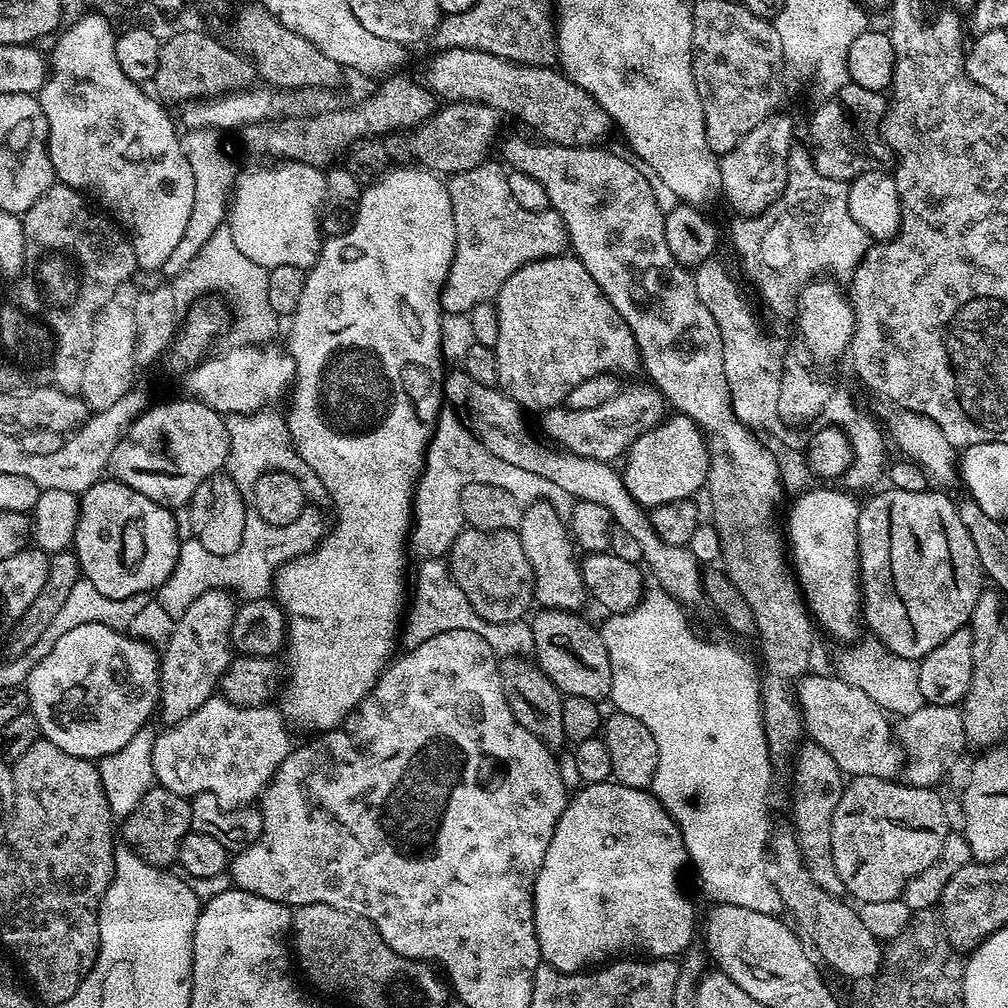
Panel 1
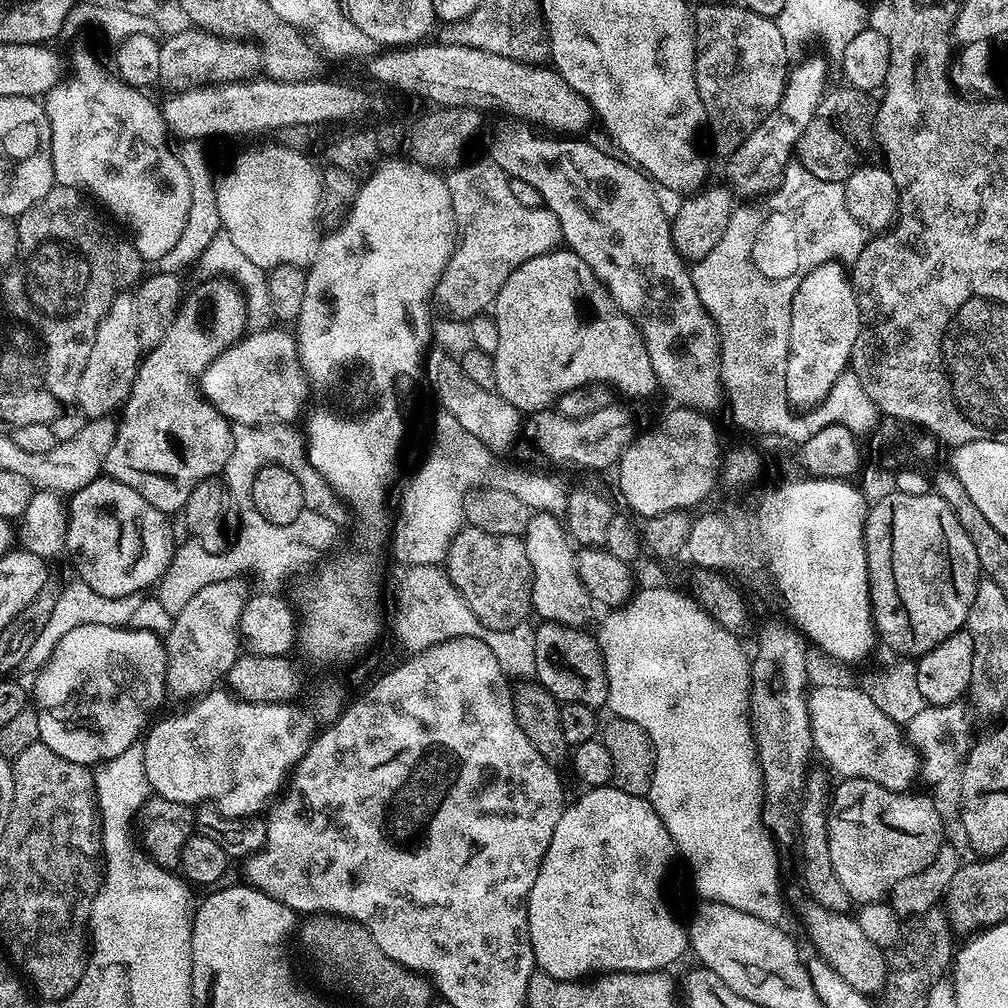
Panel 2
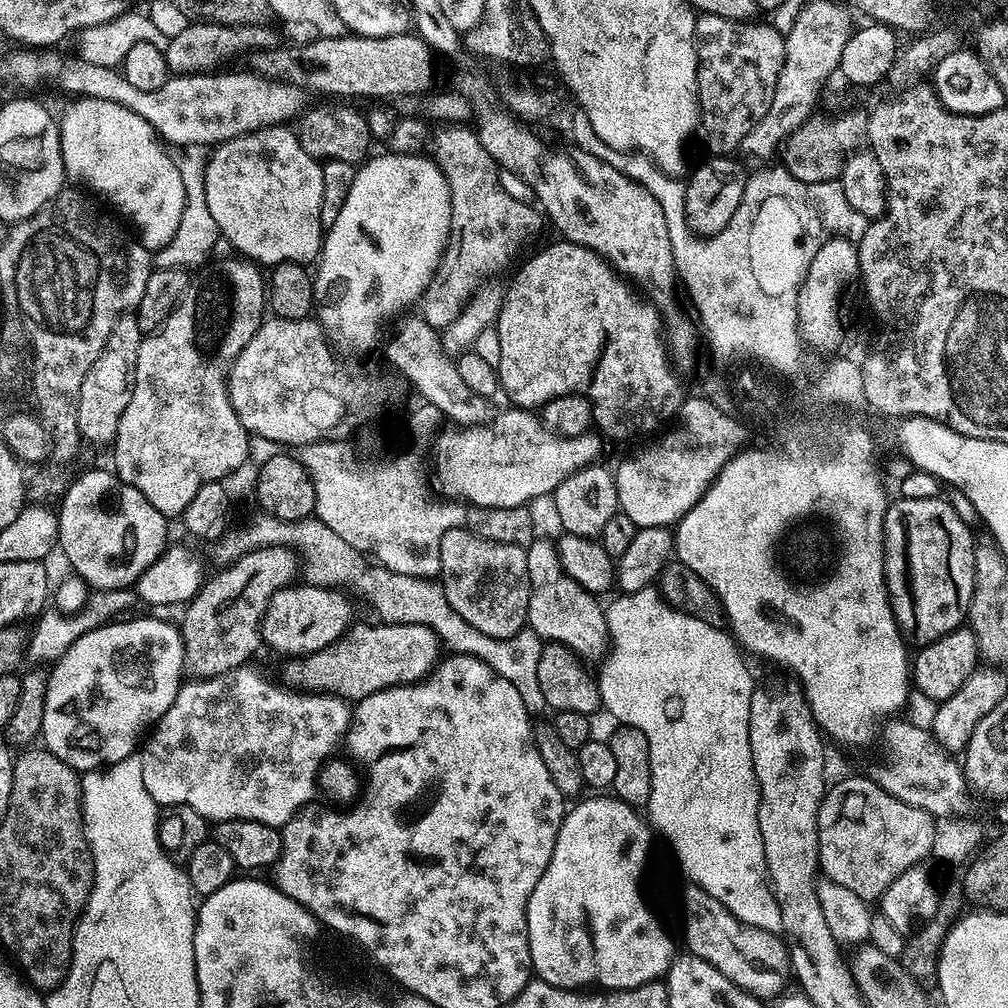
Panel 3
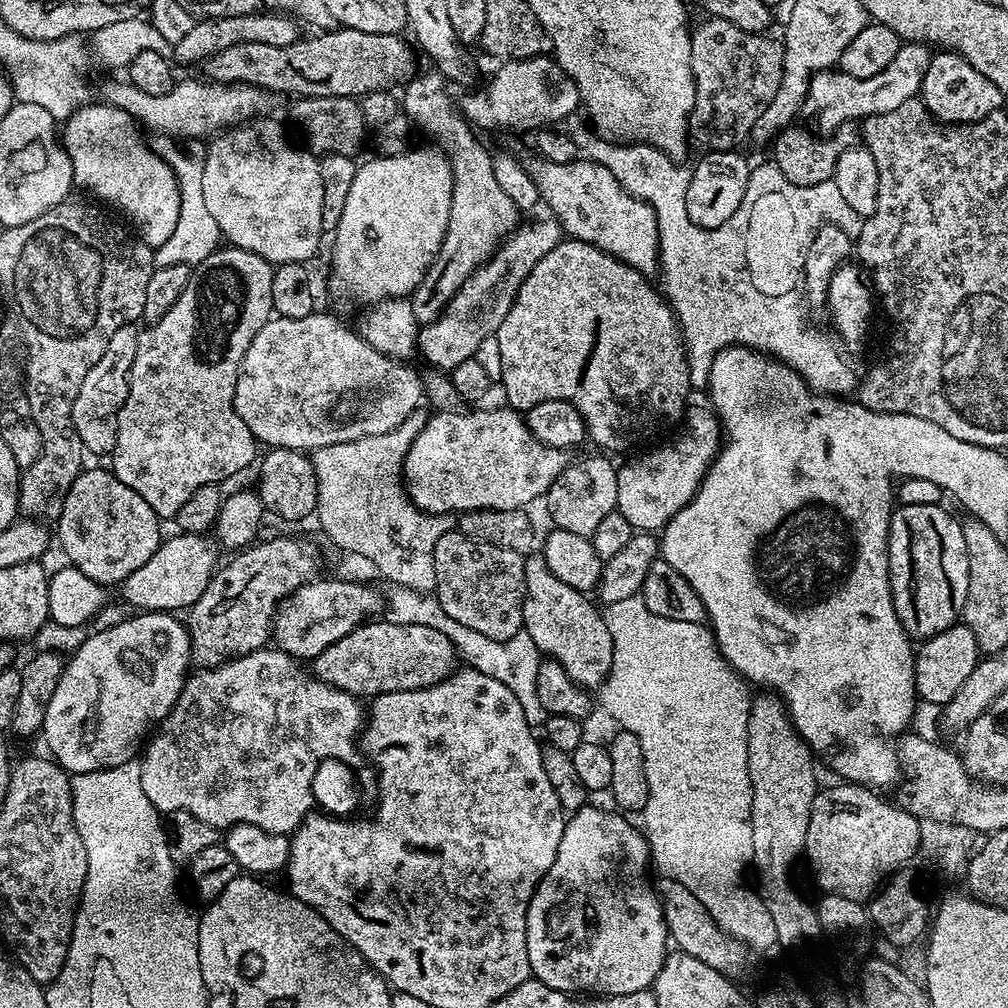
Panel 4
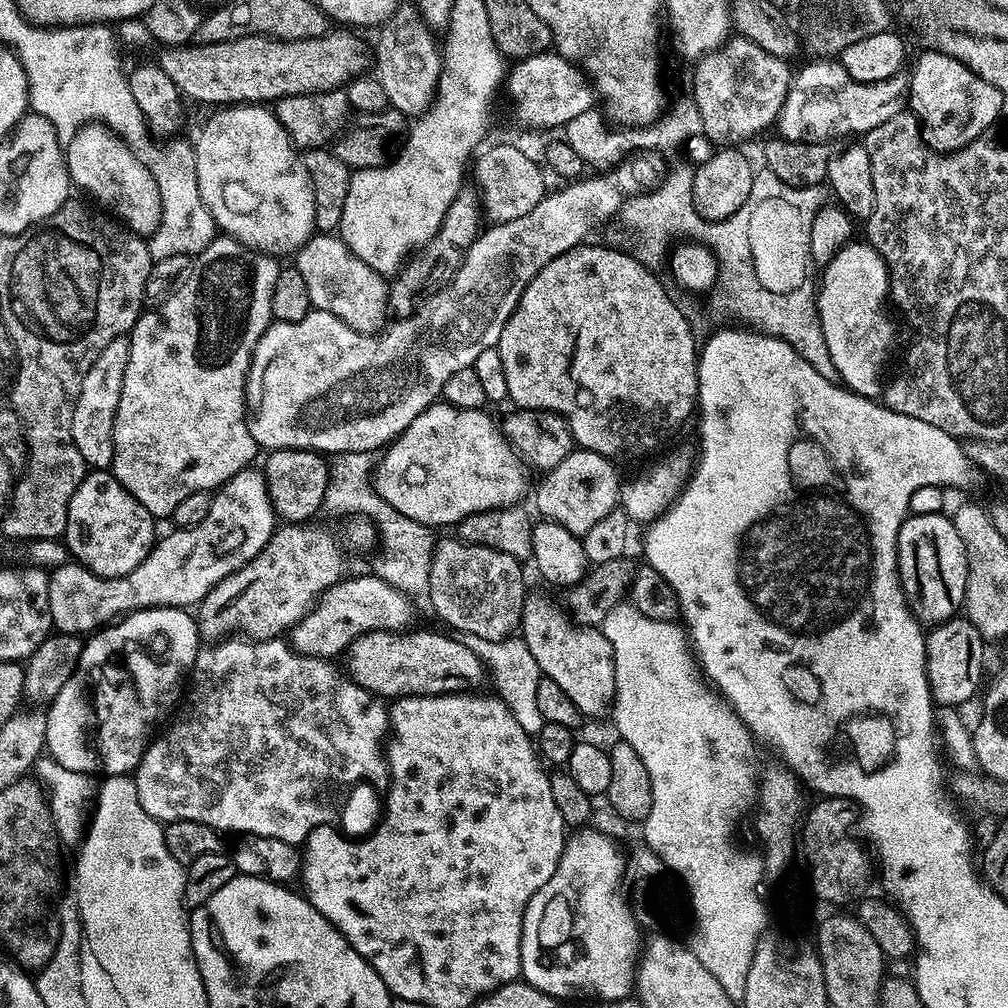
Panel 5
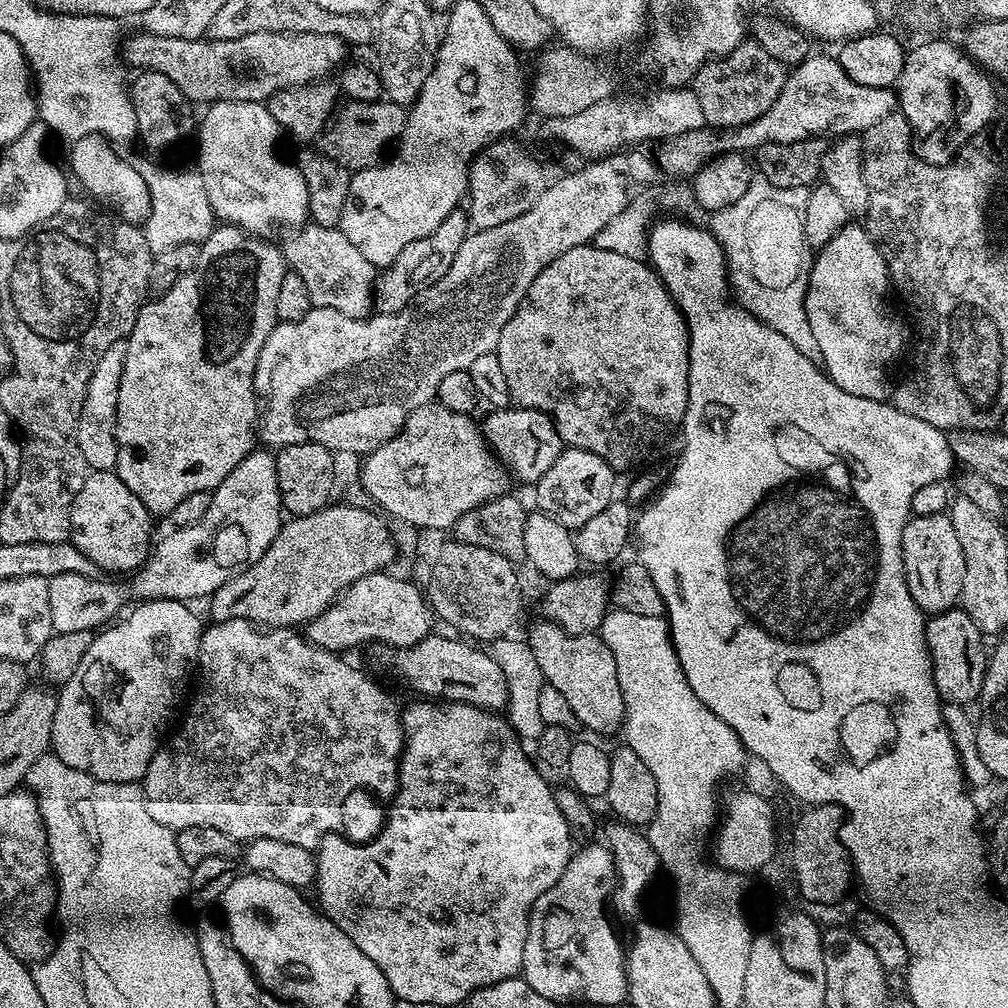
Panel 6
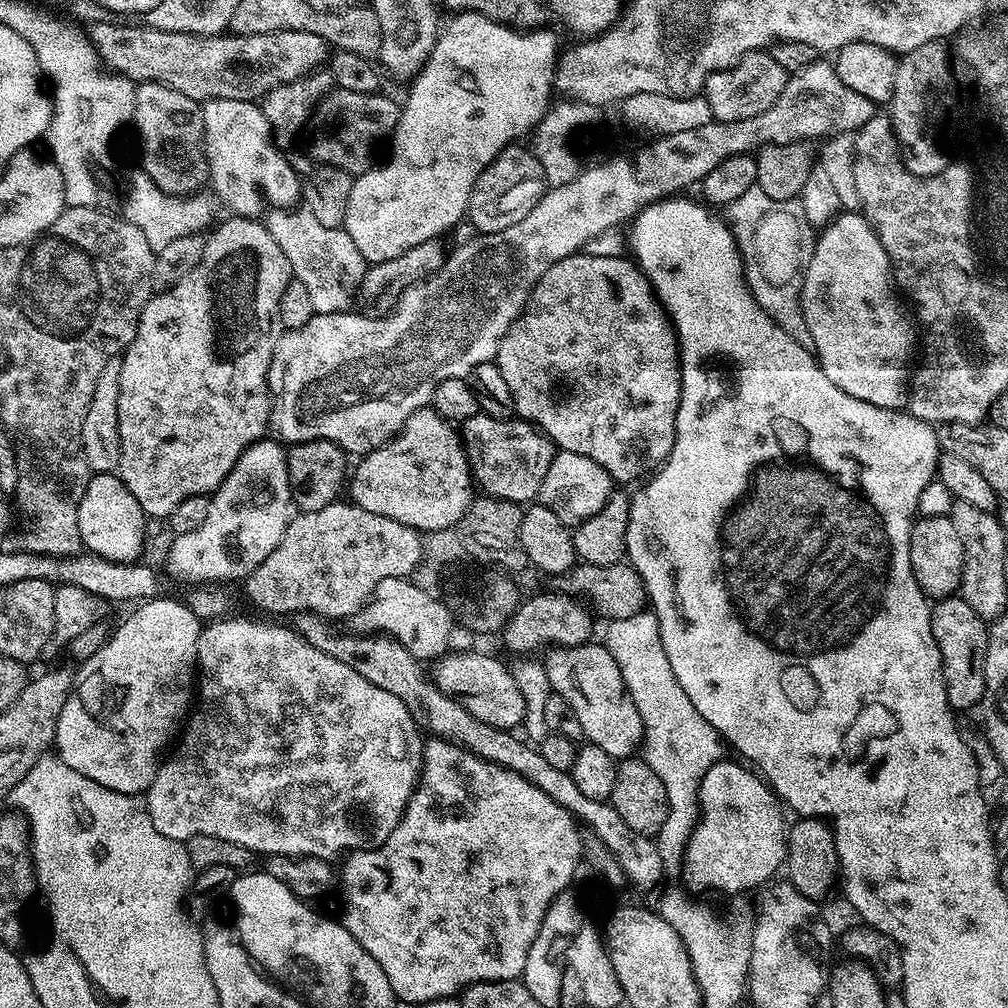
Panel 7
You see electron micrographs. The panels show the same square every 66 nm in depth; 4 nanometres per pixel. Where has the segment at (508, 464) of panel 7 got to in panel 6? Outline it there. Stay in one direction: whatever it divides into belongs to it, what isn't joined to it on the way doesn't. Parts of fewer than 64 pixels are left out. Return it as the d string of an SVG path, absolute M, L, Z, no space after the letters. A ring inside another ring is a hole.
M509 406L507 408L497 408L495 410L489 411L489 416L482 420L482 431L484 433L484 439L488 441L488 447L492 449L493 452L497 453L501 461L507 462L510 465L512 463L511 471L514 473L516 471L516 476L521 480L522 483L528 484L528 486L535 485L536 481L542 478L542 474L546 474L546 470L550 470L550 466L554 466L554 461L558 459L558 454L564 451L566 445L564 439L560 437L558 430L556 429L556 423L553 422L552 418L544 412L539 412L533 408L522 408L519 406Z

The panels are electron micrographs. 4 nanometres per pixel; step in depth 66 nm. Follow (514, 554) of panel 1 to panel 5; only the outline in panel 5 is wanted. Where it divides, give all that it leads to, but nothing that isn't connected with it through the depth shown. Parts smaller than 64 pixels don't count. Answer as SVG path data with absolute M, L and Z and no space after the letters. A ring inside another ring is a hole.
M459 538L452 540L435 541L430 562L430 590L427 603L432 603L432 608L449 624L452 629L460 634L478 634L478 638L486 638L490 642L507 640L520 627L522 610L524 609L524 572L521 561L510 554L502 554L502 550L494 550L486 546L468 544Z

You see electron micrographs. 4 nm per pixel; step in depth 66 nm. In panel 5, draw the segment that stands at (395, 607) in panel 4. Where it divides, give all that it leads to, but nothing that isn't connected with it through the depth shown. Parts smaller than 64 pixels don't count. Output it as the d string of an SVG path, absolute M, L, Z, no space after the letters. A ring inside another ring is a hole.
M463 634L462 639L464 645L480 659L490 680L492 676L493 682L496 683L495 691L500 699L510 706L522 730L530 734L540 732L545 724L542 713L538 711L538 682L542 673L538 662L534 662L534 654L530 654L530 646L526 646L523 638L490 642L486 638L478 638L478 634Z

